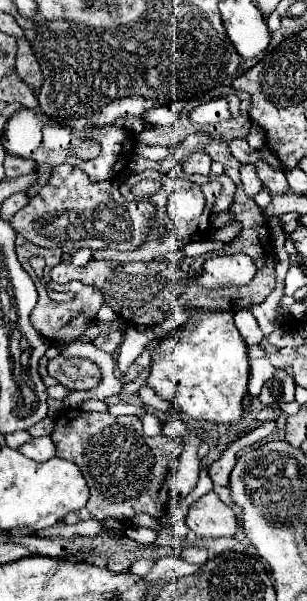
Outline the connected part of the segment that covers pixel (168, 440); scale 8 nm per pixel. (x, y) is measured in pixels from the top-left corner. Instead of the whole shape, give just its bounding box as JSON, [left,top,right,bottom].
[50,408,182,524]

